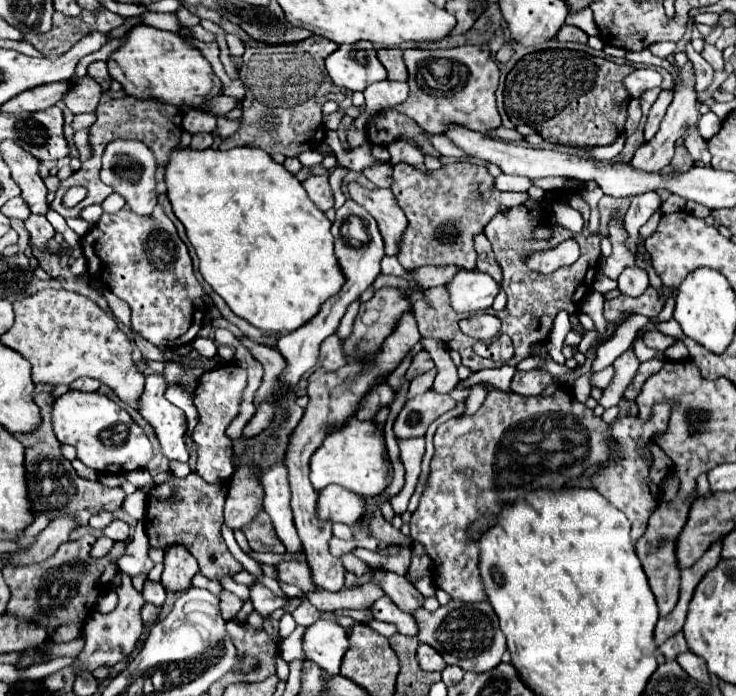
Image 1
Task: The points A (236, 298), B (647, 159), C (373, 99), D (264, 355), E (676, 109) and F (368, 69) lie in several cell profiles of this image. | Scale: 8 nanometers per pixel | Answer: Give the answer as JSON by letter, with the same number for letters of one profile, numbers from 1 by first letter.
{"A":1,"B":2,"C":3,"D":4,"E":2,"F":5}

